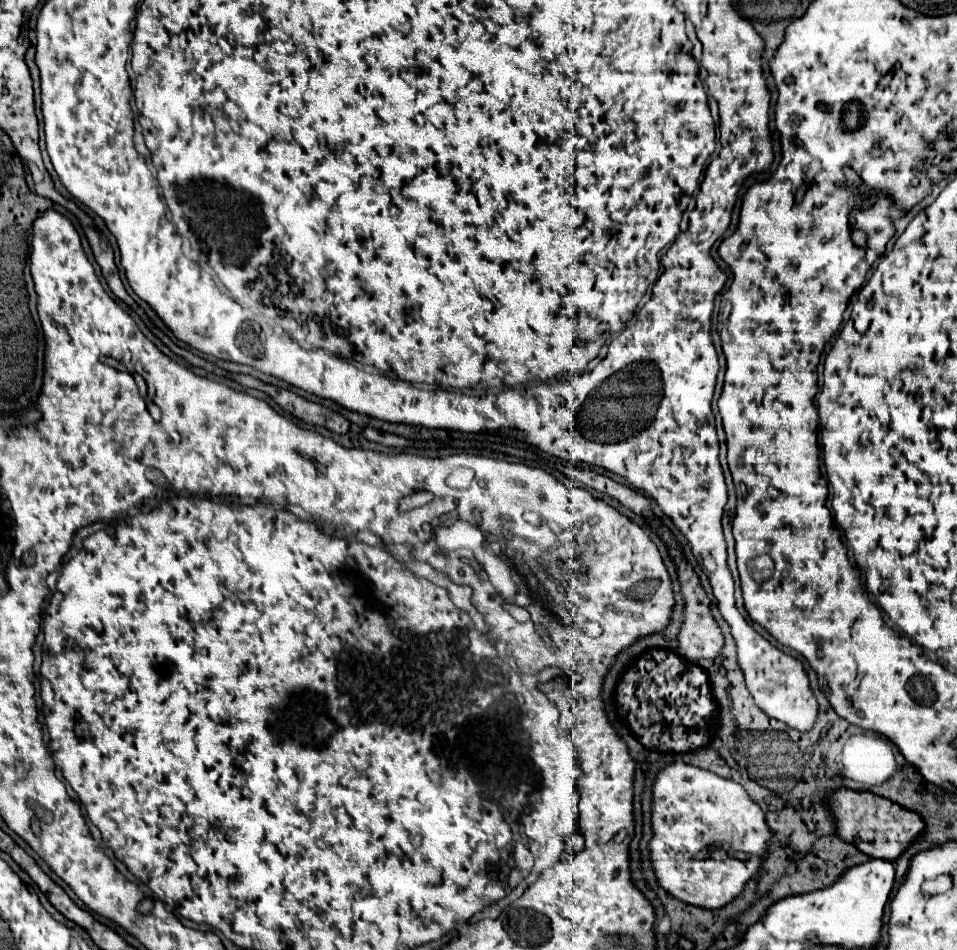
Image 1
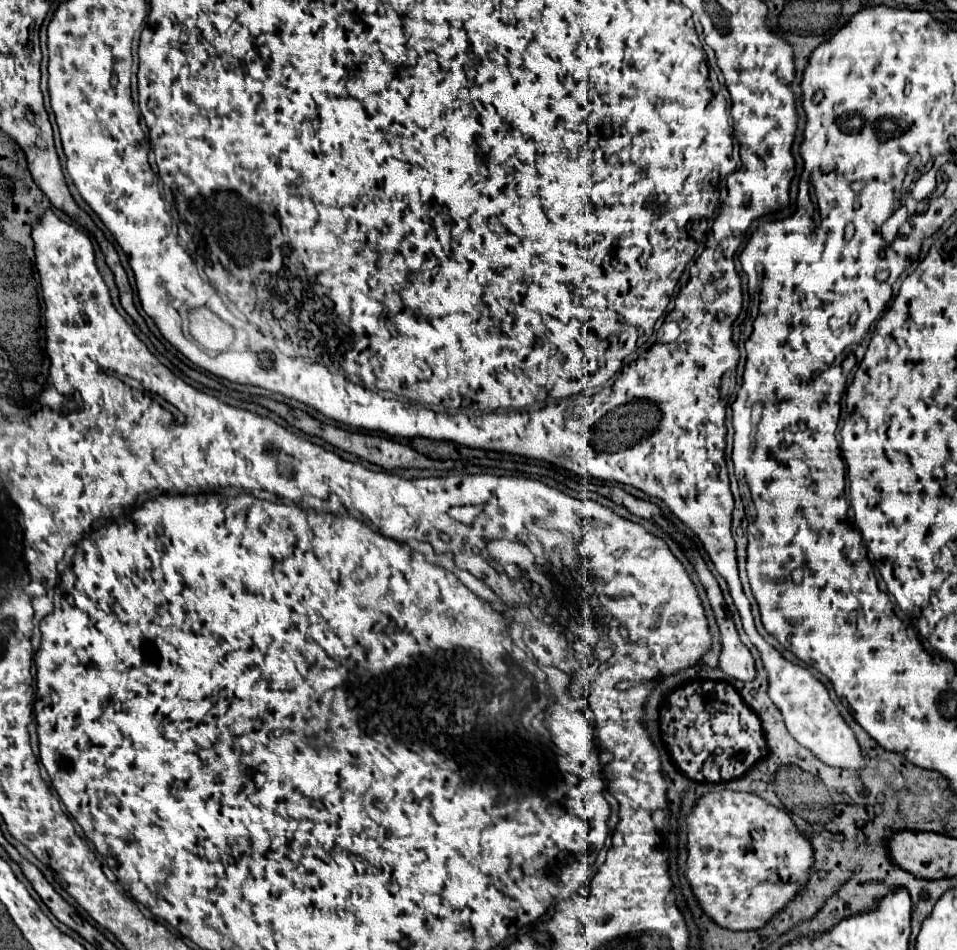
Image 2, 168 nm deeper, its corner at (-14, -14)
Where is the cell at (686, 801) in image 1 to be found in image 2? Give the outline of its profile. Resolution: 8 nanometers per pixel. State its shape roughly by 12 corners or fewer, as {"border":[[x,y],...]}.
{"border":[[757,794],[703,796],[685,876],[727,930],[767,926],[813,846]]}

